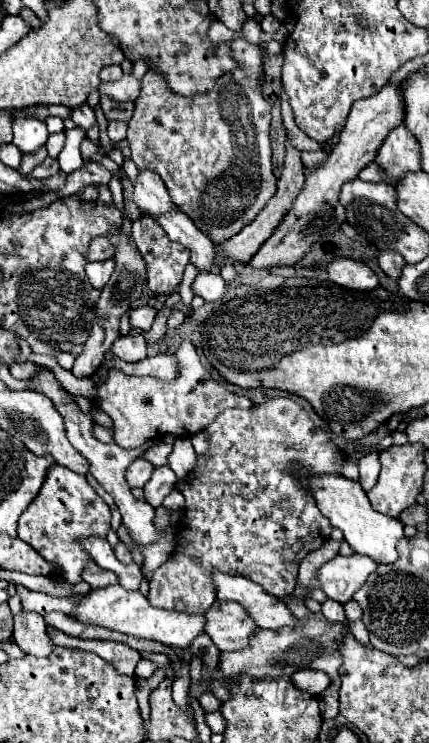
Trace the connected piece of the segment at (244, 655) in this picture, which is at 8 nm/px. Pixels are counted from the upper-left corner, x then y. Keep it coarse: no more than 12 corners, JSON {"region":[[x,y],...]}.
{"region":[[322,614],[298,628],[258,630],[250,648],[220,652],[218,670],[238,682],[326,672],[321,716],[339,712],[346,624]]}

